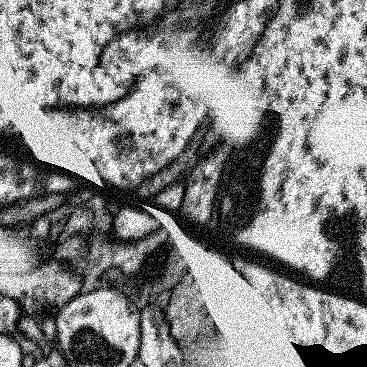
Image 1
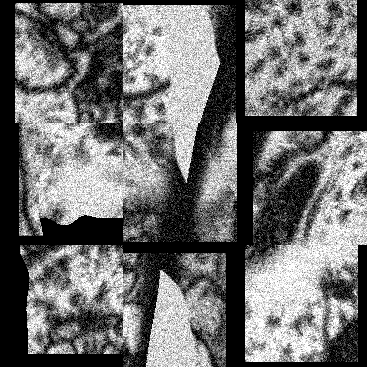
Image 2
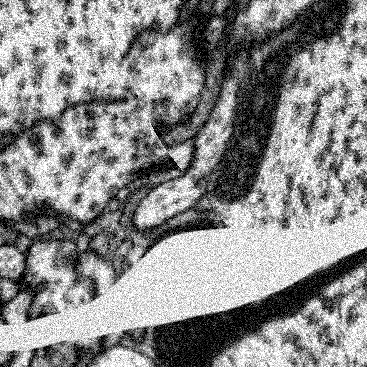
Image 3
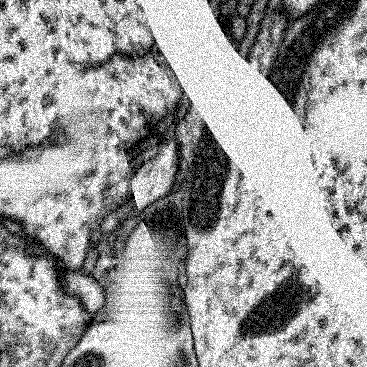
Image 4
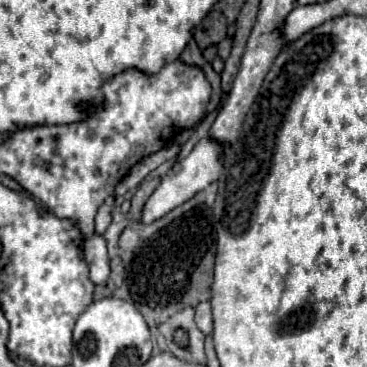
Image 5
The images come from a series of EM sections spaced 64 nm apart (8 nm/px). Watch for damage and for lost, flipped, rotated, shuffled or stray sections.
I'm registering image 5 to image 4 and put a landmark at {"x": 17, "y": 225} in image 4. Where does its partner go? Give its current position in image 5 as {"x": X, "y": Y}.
{"x": 27, "y": 193}

